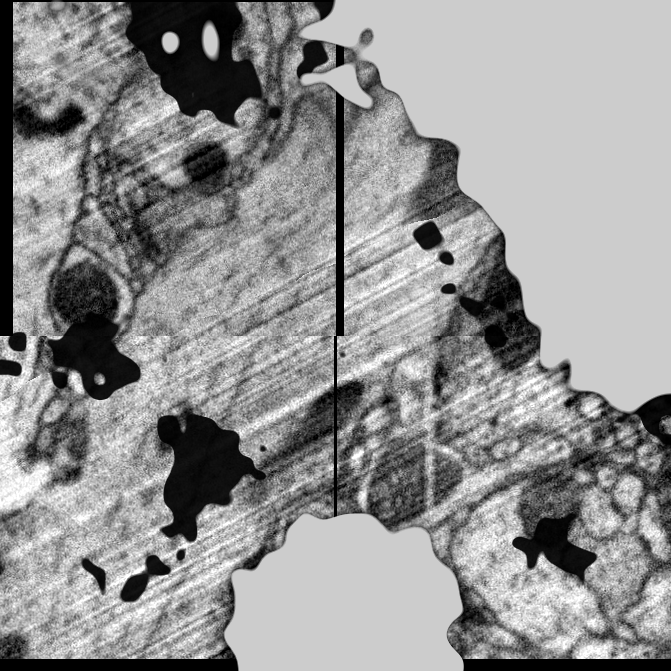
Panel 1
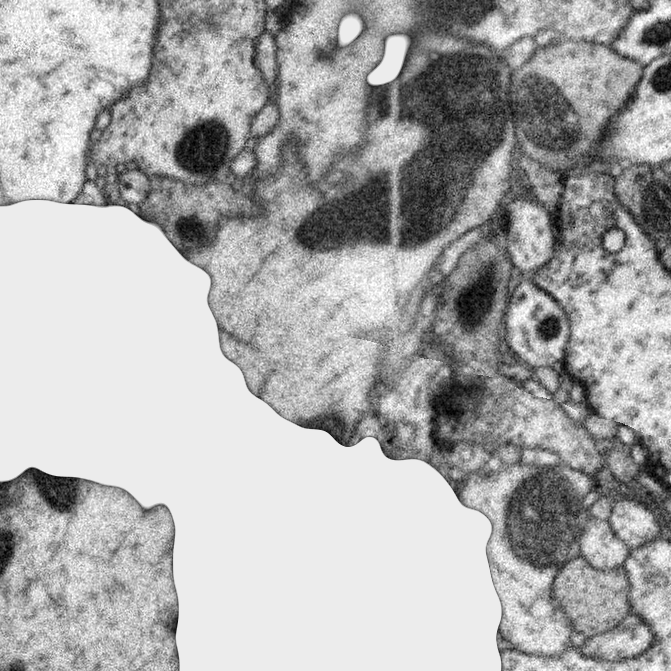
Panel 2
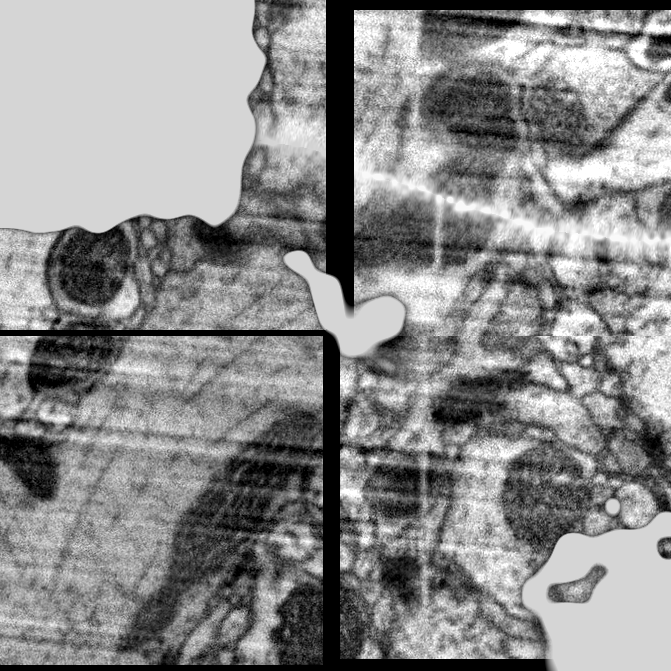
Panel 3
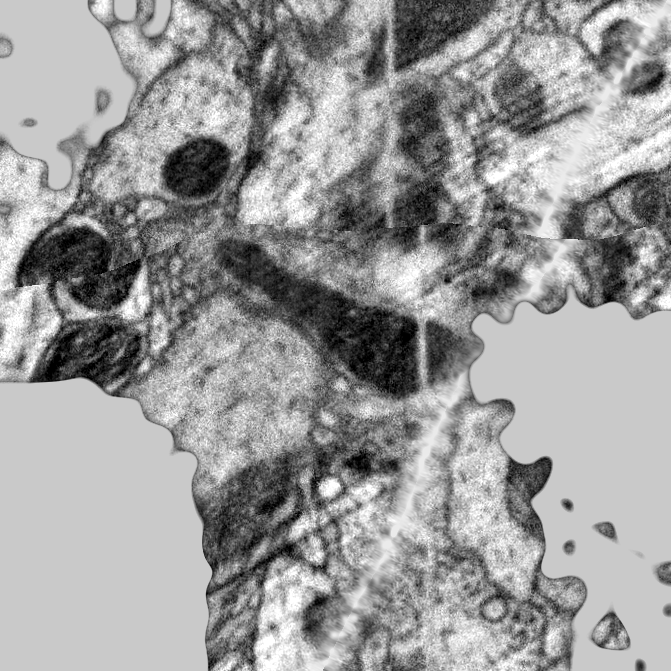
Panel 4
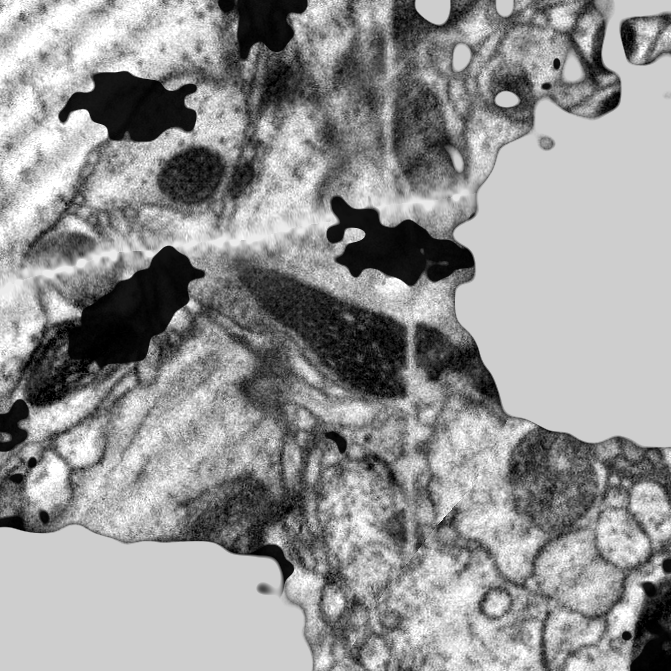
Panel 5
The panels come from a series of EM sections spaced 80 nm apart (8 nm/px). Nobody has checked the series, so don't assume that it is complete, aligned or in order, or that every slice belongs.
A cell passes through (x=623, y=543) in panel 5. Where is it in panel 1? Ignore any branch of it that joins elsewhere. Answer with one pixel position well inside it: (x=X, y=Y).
(x=601, y=519)

